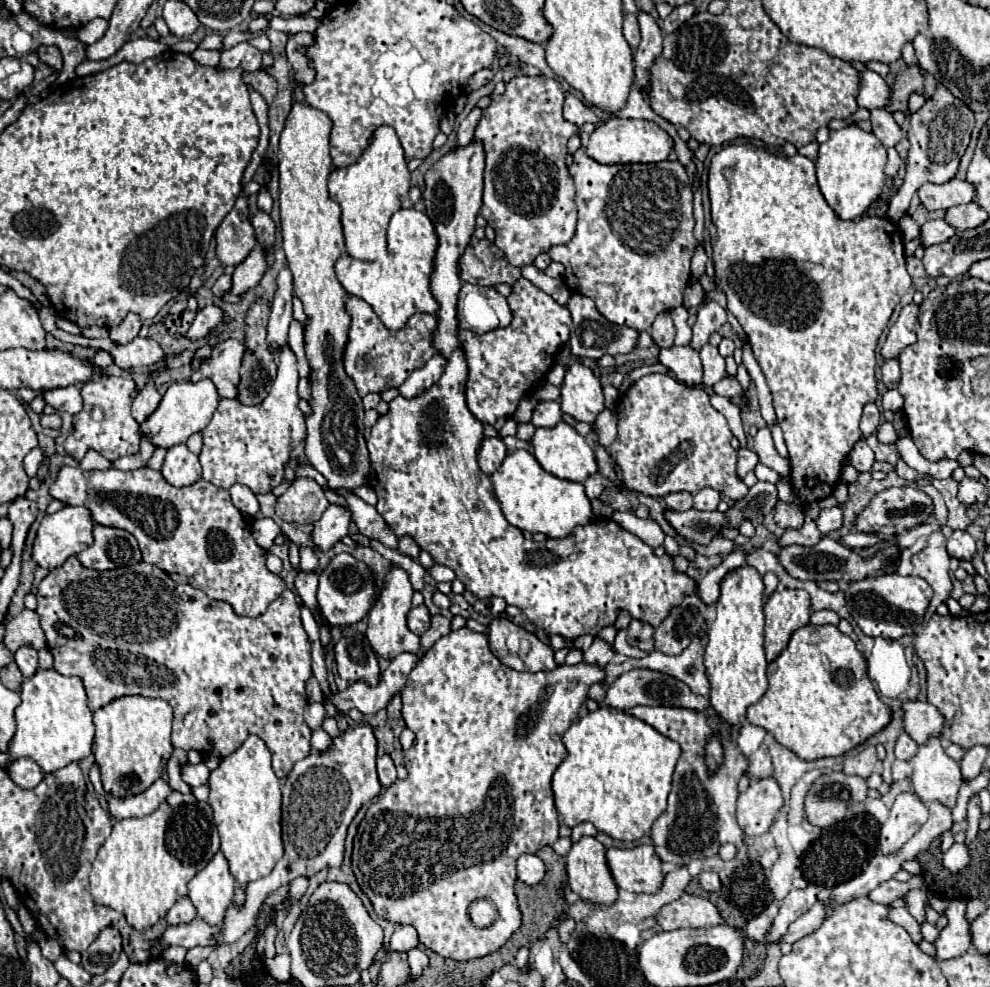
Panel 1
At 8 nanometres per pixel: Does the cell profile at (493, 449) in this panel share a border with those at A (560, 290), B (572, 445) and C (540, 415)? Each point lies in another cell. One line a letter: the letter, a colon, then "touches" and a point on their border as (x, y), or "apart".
A: apart
B: apart
C: apart

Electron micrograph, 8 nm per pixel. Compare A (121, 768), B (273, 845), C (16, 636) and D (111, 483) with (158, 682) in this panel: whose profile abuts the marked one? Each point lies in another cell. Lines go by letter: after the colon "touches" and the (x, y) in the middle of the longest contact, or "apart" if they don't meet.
A: touches (149, 697)
B: touches (266, 746)
C: touches (40, 627)
D: touches (230, 603)

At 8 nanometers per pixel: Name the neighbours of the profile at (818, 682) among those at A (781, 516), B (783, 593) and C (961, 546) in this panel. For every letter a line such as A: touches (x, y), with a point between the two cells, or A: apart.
A: apart
B: touches (788, 641)
C: apart

